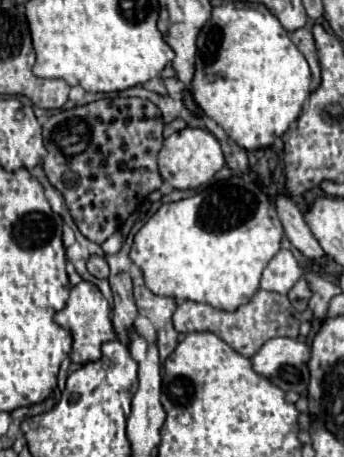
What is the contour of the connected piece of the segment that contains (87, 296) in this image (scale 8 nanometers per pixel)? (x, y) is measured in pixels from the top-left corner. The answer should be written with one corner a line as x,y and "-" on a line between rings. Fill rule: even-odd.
81,281
79,285
75,285
71,289
71,297
69,297
65,309
61,309
55,315
55,321
63,329
67,329
67,325
69,325
71,335
73,335
71,361
79,363
79,365
85,365
89,361
99,361
101,359
101,345
113,337
113,325
109,319
109,303
101,295
101,291
89,281

